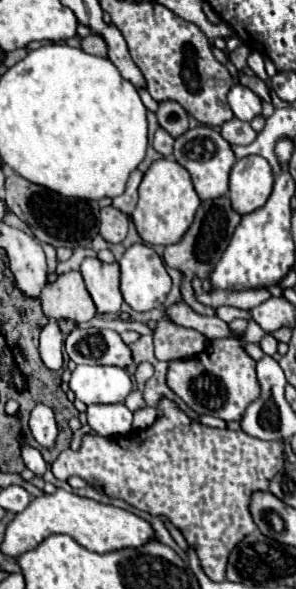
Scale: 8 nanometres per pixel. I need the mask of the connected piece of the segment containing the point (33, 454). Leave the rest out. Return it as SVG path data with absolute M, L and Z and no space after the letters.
M23 447L21 455L23 455L23 461L25 461L25 467L29 471L33 471L35 477L43 477L43 473L47 471L47 463L43 461L41 453L37 449L33 449L33 447Z

